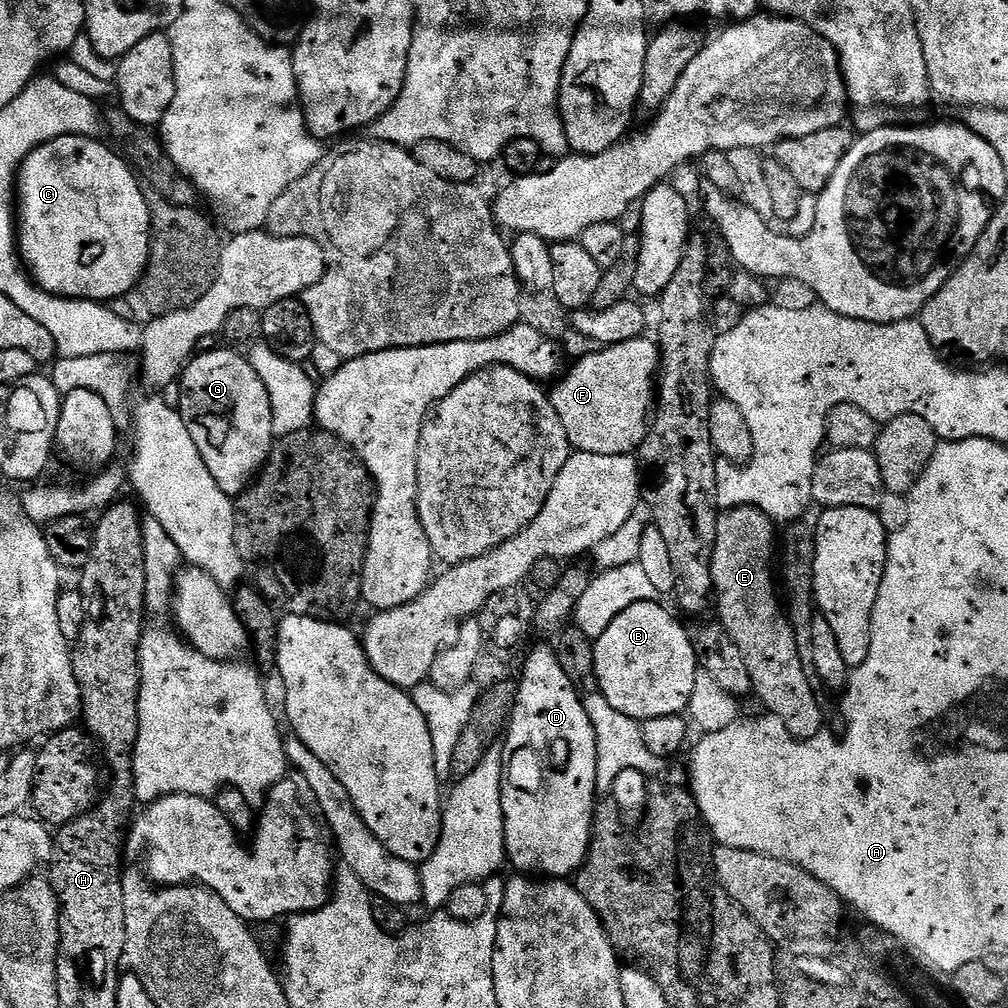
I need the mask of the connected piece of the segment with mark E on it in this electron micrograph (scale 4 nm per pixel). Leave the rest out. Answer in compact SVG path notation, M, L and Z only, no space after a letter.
M748 504L717 515L712 555L714 608L716 604L720 611L719 623L730 634L734 646L742 650L742 658L746 658L746 670L750 670L754 696L768 707L765 709L771 715L784 723L795 740L809 740L820 735L825 727L824 716L812 689L813 681L802 658L798 658L798 642L788 621L785 605L778 595L777 581L776 584L772 581L776 531L777 525L761 508L752 508Z

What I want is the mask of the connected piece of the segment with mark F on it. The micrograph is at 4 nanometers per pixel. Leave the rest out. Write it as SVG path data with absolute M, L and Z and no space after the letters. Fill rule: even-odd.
M641 338L597 347L592 350L596 352L586 353L569 372L567 369L555 381L556 389L551 389L550 399L566 430L569 445L575 451L607 456L630 456L639 449L654 412L654 393L658 388L660 367L660 349L657 341L648 339Z

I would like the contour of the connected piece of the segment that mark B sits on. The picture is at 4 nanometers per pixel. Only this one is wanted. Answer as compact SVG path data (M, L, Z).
M647 600L622 610L622 614L606 626L606 634L599 636L594 643L594 670L599 695L604 696L606 702L618 710L618 714L626 714L632 720L643 722L650 718L679 716L687 709L690 694L694 694L694 678L698 671L696 651L689 629L684 629L660 602Z

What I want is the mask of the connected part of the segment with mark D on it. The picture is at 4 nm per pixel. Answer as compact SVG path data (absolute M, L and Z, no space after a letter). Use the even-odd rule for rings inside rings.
M551 647L536 648L527 653L528 661L524 664L524 673L516 684L516 705L508 717L506 735L502 740L502 779L500 781L500 801L504 815L504 850L509 865L516 867L520 874L535 874L540 878L568 878L580 871L584 860L588 857L588 848L591 846L594 833L592 833L592 811L596 808L598 793L596 790L596 763L598 750L596 749L596 731L584 709L582 696L576 691L574 685L558 664L558 658Z

